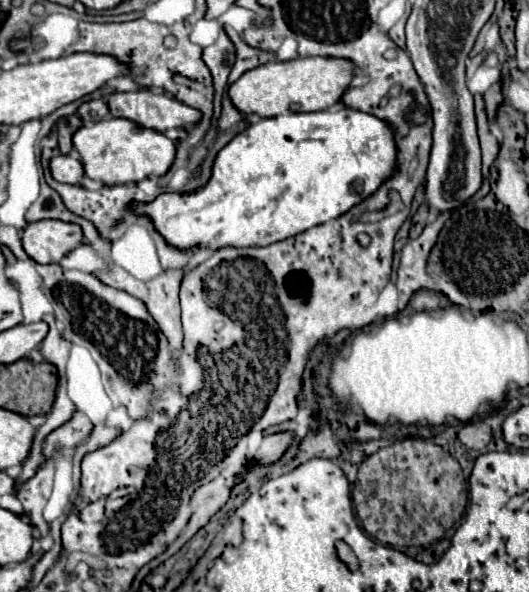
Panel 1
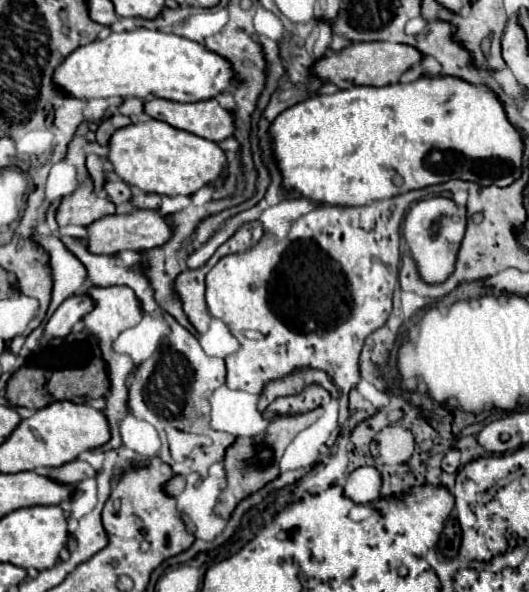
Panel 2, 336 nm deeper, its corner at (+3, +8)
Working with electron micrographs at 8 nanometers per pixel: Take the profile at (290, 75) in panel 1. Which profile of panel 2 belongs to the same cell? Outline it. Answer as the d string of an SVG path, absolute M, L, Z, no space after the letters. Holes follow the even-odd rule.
M359 42L351 44L343 50L329 52L317 66L313 66L313 74L321 78L321 82L331 82L337 88L353 88L353 86L387 86L395 84L399 76L411 68L413 64L421 62L421 54L407 44L393 44L393 42Z

